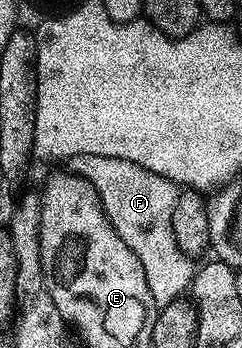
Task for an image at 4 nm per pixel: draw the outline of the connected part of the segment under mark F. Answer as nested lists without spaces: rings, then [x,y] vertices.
[[[77,155],[68,160],[67,167],[93,186],[115,233],[119,233],[127,249],[139,257],[139,265],[143,265],[143,273],[147,273],[147,289],[151,289],[157,308],[167,307],[182,298],[193,282],[195,263],[175,245],[175,229],[171,229],[171,216],[175,214],[179,194],[177,184],[122,159]]]

